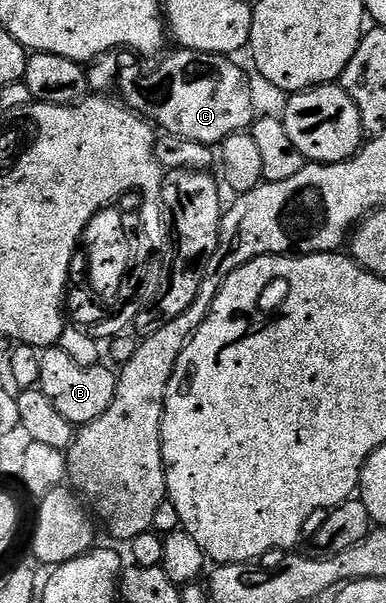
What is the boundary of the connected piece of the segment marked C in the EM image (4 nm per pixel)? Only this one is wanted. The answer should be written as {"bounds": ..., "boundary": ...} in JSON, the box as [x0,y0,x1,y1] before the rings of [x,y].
{"bounds":[120,51,254,145],"boundary":[[[170,51],[159,60],[161,63],[149,75],[144,75],[143,69],[136,63],[128,63],[121,69],[120,91],[124,94],[123,102],[137,115],[155,124],[161,132],[184,137],[186,141],[219,145],[226,137],[247,132],[254,122],[252,91],[248,88],[243,69],[235,63],[237,60],[227,55],[211,55],[201,51]]]}

